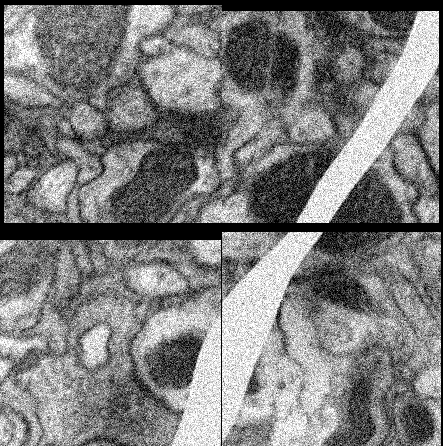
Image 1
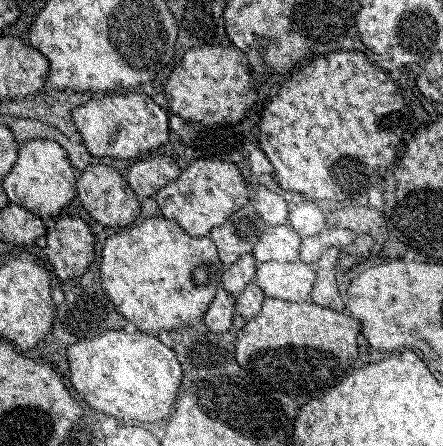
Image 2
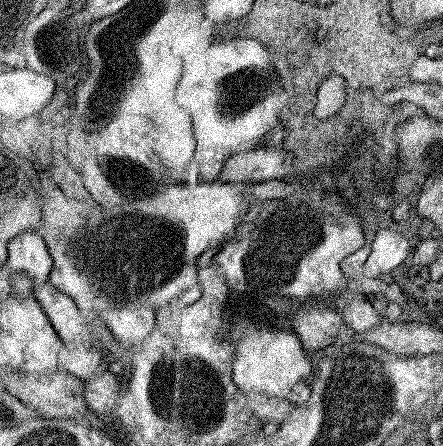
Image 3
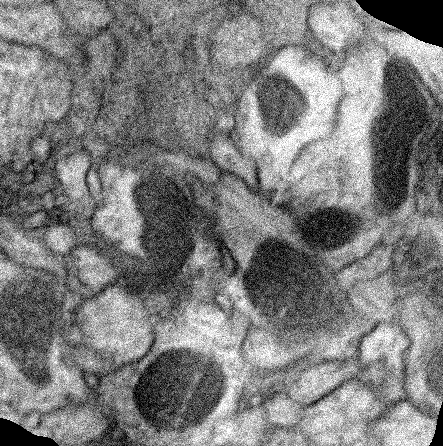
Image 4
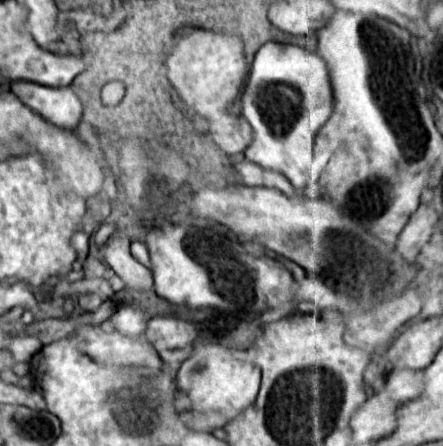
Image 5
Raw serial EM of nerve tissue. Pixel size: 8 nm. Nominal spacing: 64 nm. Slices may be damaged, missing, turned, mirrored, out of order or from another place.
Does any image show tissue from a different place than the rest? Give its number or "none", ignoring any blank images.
2

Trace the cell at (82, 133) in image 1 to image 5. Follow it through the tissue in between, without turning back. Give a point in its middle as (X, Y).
(130, 323)

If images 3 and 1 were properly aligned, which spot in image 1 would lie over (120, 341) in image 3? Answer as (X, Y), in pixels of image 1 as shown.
(325, 112)

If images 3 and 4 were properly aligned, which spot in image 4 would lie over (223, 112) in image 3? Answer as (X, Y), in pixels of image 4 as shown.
(282, 123)

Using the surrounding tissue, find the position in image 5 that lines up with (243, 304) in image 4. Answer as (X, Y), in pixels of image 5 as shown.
(327, 301)

